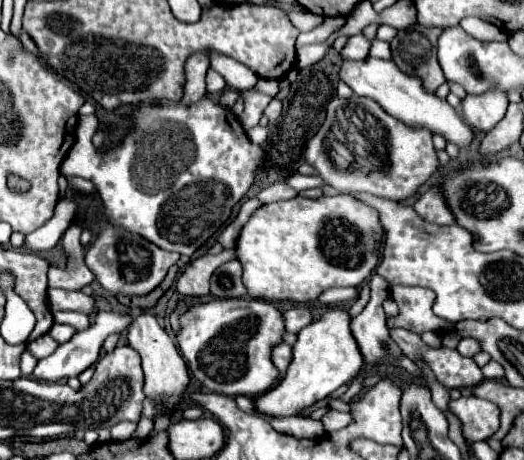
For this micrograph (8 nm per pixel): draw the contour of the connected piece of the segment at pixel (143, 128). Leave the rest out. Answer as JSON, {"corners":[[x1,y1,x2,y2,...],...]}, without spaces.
{"corners":[[194,54,194,58,186,62,186,90,180,102,160,100,160,104,140,104,134,114,132,134,126,136,122,146,108,154,100,154,96,148,70,150,62,162,64,176,80,176,94,182,104,202,106,216,116,228,138,234,162,250,186,256,192,256,202,244,206,244,206,240,230,218,234,204,252,186,254,172,262,166,264,154,260,146,254,146,246,138,232,110,222,108,208,98,204,84,208,64,208,58,202,58,202,54]]}

